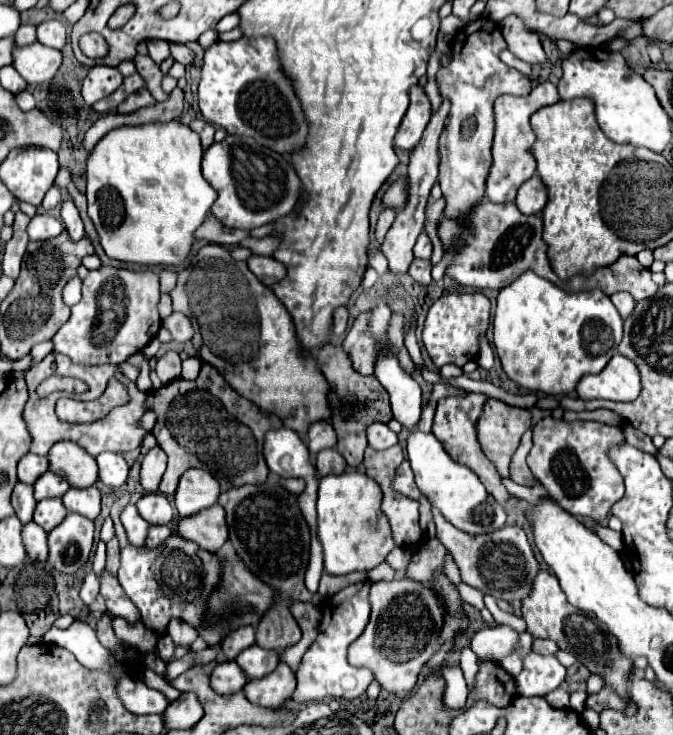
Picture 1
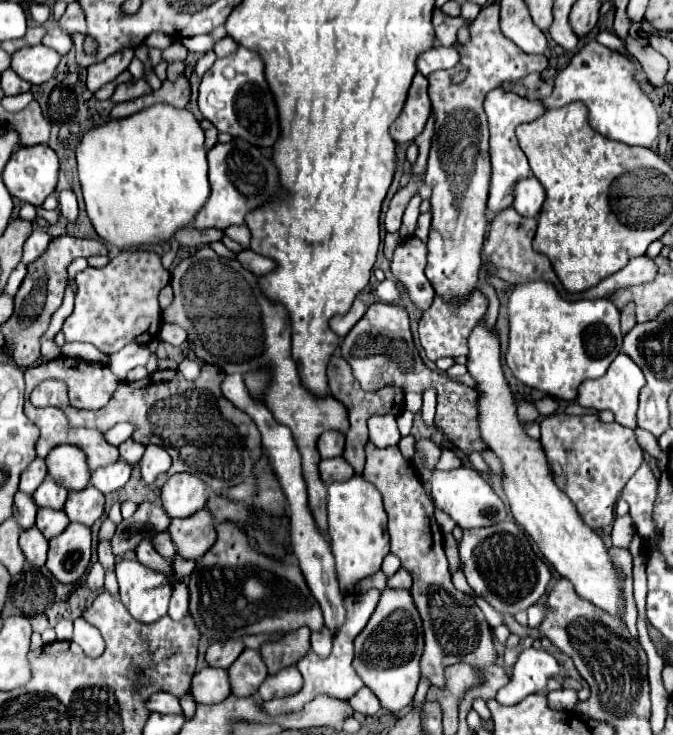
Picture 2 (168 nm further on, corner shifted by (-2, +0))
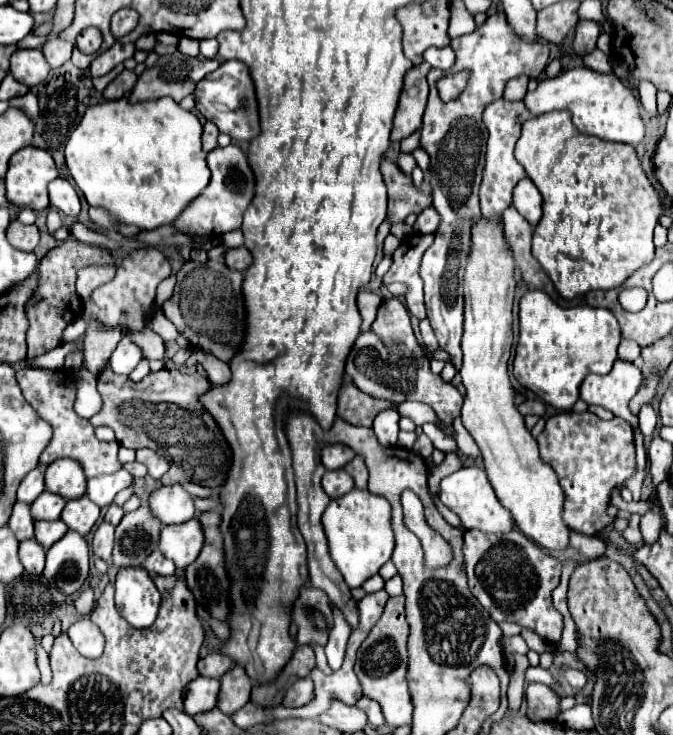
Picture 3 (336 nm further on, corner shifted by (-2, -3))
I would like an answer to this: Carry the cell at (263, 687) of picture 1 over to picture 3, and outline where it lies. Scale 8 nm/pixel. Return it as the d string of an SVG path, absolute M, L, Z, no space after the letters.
M304 677L304 679L296 681L296 683L284 693L282 705L284 705L284 707L300 707L300 705L306 705L306 703L312 699L312 689L314 689L314 683L312 683L310 677Z

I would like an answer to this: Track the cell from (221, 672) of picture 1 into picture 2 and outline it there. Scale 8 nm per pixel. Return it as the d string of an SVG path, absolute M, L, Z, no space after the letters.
M202 668L194 674L190 684L190 694L194 696L196 704L218 704L230 694L230 682L226 670L216 668Z

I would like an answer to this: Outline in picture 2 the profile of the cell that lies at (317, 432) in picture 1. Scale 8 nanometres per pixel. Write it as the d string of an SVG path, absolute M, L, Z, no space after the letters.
M324 432L318 440L318 452L322 458L336 458L344 454L346 438L342 432Z

